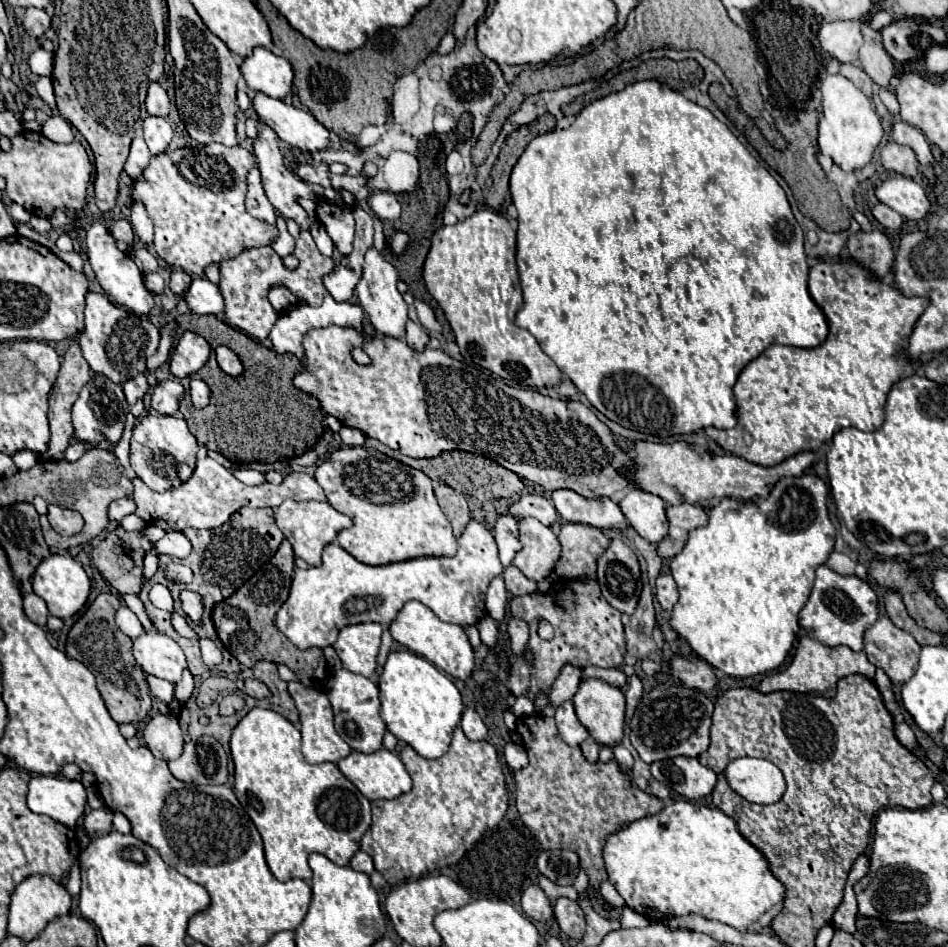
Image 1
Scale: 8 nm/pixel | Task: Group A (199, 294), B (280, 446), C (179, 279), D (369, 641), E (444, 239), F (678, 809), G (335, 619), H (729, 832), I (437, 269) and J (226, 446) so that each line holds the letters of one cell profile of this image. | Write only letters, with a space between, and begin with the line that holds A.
A
B J
C
D
E I
F H
G

